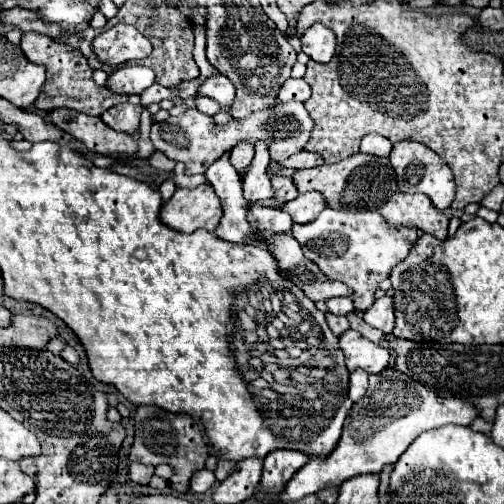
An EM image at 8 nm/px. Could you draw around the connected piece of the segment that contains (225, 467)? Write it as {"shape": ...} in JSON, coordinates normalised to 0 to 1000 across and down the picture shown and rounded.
{"shape":[[[435,913],[435,917],[431,917],[431,929],[427,929],[427,944],[431,944],[431,952],[438,956],[438,952],[446,952],[462,933],[466,933],[466,917],[462,917],[462,913]]]}

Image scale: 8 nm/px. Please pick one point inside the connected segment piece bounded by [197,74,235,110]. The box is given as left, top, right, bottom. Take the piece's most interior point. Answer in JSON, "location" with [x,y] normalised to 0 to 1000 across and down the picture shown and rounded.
{"location":[429,173]}

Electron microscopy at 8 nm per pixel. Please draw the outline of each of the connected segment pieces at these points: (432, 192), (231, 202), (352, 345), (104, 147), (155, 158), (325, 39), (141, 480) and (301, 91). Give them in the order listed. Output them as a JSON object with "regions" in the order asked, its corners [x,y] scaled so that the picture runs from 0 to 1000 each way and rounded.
{"regions":[[[[788,282],[788,286],[780,286],[772,317],[788,345],[792,381],[808,381],[808,385],[835,381],[835,385],[851,389],[851,397],[859,401],[859,409],[867,417],[883,417],[895,409],[899,389],[903,389],[899,341],[887,329],[887,321],[879,321],[879,313],[871,313],[859,298],[851,298],[847,290],[835,290],[831,282]]],[[[454,306],[435,313],[435,321],[423,321],[411,333],[407,349],[411,349],[415,365],[427,373],[427,381],[435,385],[435,397],[438,397],[438,409],[442,409],[442,433],[435,440],[435,452],[427,456],[427,468],[438,472],[438,476],[450,476],[450,480],[498,480],[498,484],[510,484],[510,476],[502,476],[502,468],[514,464],[514,460],[498,456],[498,448],[490,440],[490,397],[482,393],[482,381],[478,381],[478,349],[458,329]]],[[[688,655],[673,667],[673,690],[681,694],[692,738],[720,730],[728,742],[752,742],[772,726],[772,698],[704,655]]],[[[113,214],[97,222],[101,242],[117,250],[125,262],[141,266],[145,274],[161,278],[177,298],[204,306],[204,310],[268,310],[272,306],[272,278],[244,266],[228,262],[212,246],[200,242],[200,234],[157,226],[137,214]]],[[[308,298],[304,306],[300,306],[300,313],[292,313],[296,317],[296,325],[308,333],[308,337],[323,337],[323,341],[343,341],[343,333],[347,333],[347,321],[339,321],[335,313],[327,313],[315,298]]],[[[621,48],[601,71],[601,103],[637,127],[649,127],[665,103],[665,67],[641,48]]],[[[260,917],[260,925],[256,925],[256,948],[268,960],[280,960],[280,964],[296,960],[304,937],[308,937],[304,925],[288,925],[288,921],[276,921],[276,917]]],[[[573,155],[558,175],[554,175],[554,187],[550,187],[550,198],[554,202],[577,202],[577,198],[589,198],[589,202],[609,202],[609,194],[617,190],[617,179],[609,171],[605,159],[585,159],[585,155]]]]}

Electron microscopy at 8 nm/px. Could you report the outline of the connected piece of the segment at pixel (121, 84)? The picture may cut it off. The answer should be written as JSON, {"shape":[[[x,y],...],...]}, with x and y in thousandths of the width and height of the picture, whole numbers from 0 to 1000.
{"shape":[[[240,131],[216,147],[208,175],[216,175],[228,187],[256,190],[256,187],[280,187],[304,163],[308,163],[304,139],[292,139],[288,131]]]}

